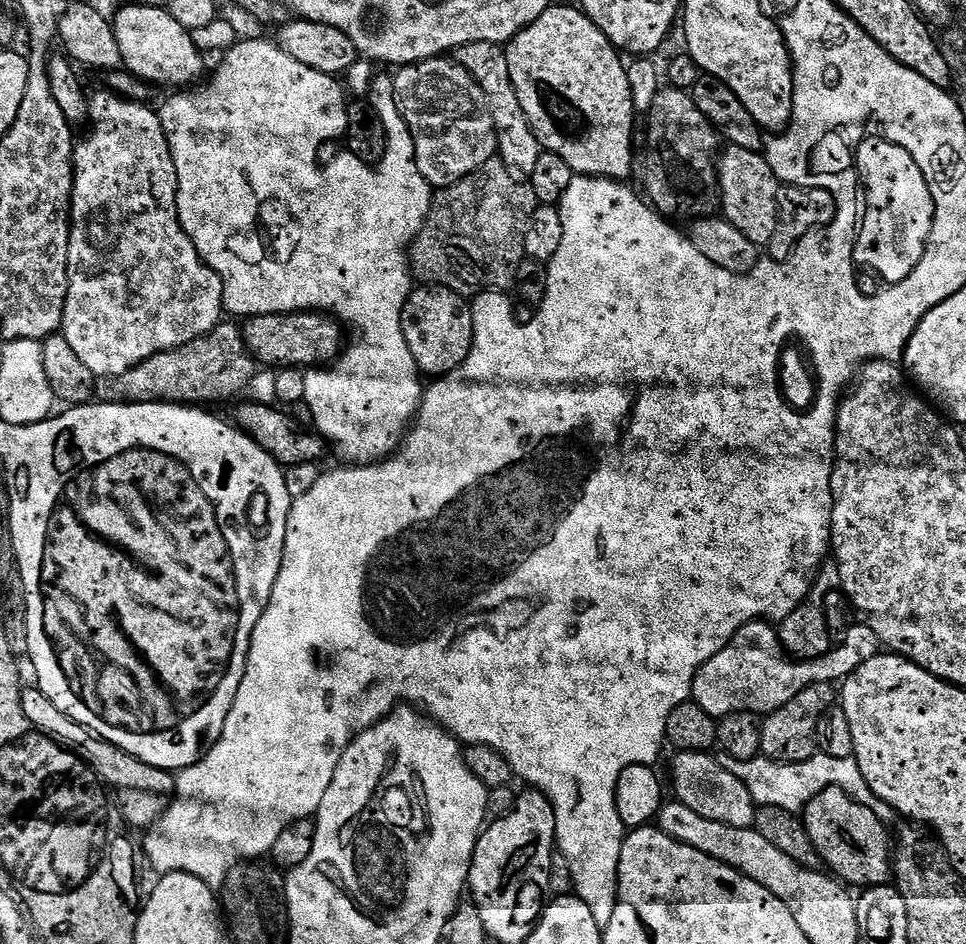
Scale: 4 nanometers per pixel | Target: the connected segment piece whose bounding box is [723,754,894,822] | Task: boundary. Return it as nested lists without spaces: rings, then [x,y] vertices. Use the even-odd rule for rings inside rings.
[[[761,754],[752,760],[725,759],[723,766],[730,774],[734,774],[734,778],[738,778],[738,782],[742,782],[742,786],[746,786],[746,790],[750,792],[750,798],[754,798],[756,805],[761,808],[778,806],[778,810],[800,814],[815,796],[822,794],[822,790],[841,788],[846,795],[853,796],[859,804],[874,810],[874,814],[878,814],[880,820],[888,822],[894,816],[892,807],[878,799],[874,790],[870,790],[866,778],[862,778],[858,770],[858,762],[855,758],[847,760],[817,754],[811,756],[806,762],[783,764]]]

